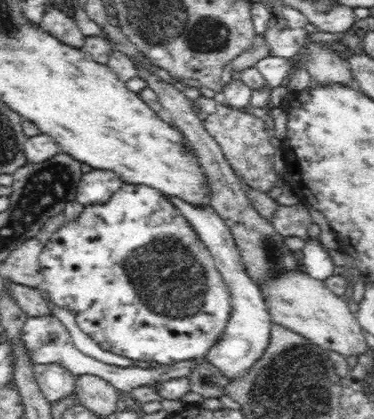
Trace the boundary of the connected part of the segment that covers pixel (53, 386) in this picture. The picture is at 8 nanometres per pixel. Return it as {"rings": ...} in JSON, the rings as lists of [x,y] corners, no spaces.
{"rings":[[[58,363],[35,364],[34,376],[40,391],[50,403],[63,399],[74,391],[76,379],[79,377]]]}

